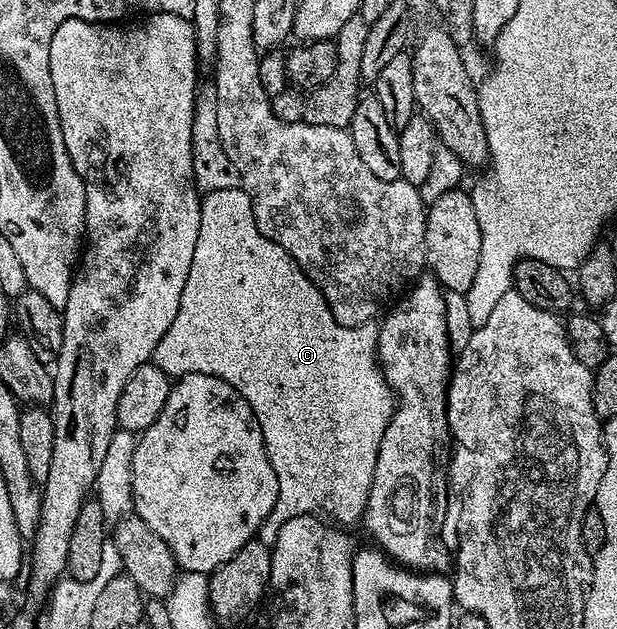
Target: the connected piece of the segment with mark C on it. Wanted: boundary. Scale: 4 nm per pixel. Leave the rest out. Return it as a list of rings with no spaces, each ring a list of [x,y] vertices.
[[[241,187],[227,188],[201,197],[200,231],[198,232],[198,245],[194,247],[194,260],[190,264],[190,276],[186,276],[186,288],[182,288],[178,316],[174,316],[174,324],[166,328],[166,336],[158,340],[158,348],[152,353],[152,362],[173,380],[181,378],[183,374],[205,374],[226,380],[226,384],[230,384],[230,388],[237,390],[250,404],[262,428],[270,468],[274,468],[274,476],[278,476],[278,500],[274,500],[274,508],[270,516],[266,516],[266,520],[258,531],[259,541],[265,542],[269,548],[275,544],[282,524],[286,524],[286,520],[294,520],[303,514],[321,514],[329,519],[332,517],[336,521],[333,523],[344,528],[349,528],[348,526],[354,525],[355,522],[357,525],[363,519],[374,480],[374,468],[378,460],[382,436],[390,424],[392,411],[398,405],[380,370],[380,363],[376,356],[377,333],[377,327],[372,324],[344,326],[338,320],[334,320],[334,312],[330,312],[319,288],[305,276],[299,264],[282,247],[274,244],[274,240],[270,240],[260,231],[254,220],[252,201],[244,189]]]

